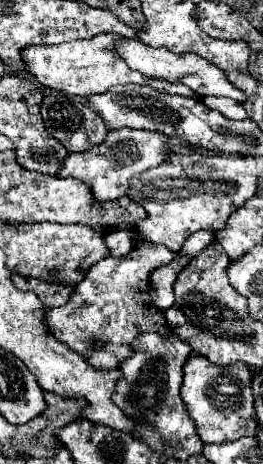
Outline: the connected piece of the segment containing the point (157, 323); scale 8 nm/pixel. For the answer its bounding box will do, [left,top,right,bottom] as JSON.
[46,242,174,368]

